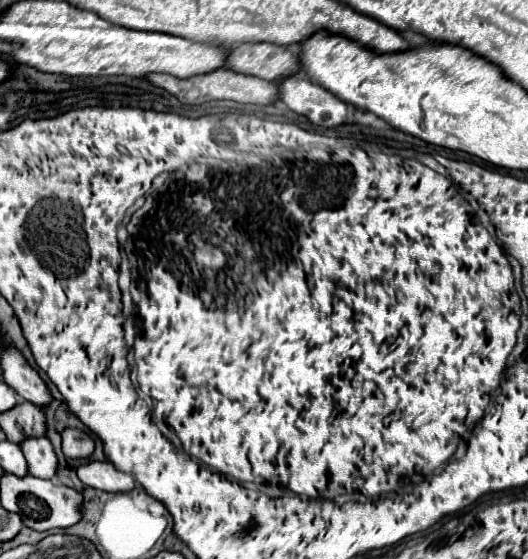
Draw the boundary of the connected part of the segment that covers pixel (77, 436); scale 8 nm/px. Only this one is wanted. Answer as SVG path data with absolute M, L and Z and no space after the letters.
M66 428L62 432L62 452L68 458L88 458L92 450L94 450L94 440L86 432L72 428Z

